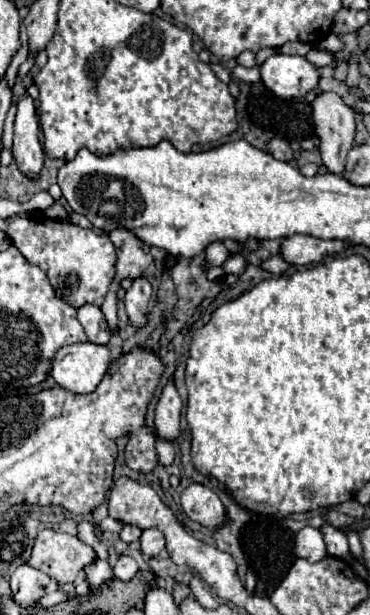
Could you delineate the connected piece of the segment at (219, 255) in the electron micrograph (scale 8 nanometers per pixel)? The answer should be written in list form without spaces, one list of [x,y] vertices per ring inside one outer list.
[[[219,240],[209,244],[205,254],[207,254],[207,266],[221,266],[229,258],[229,250]]]

